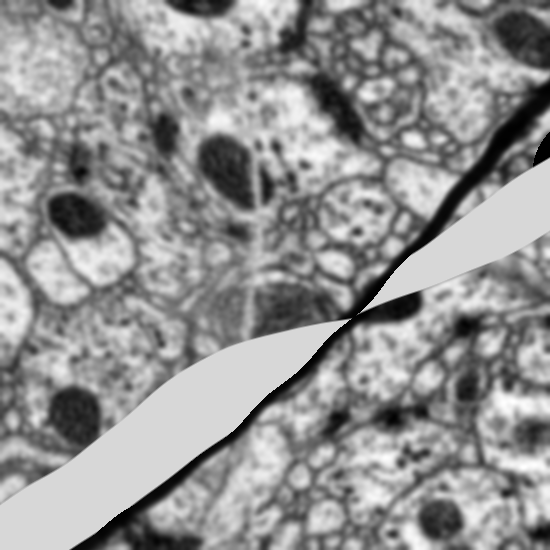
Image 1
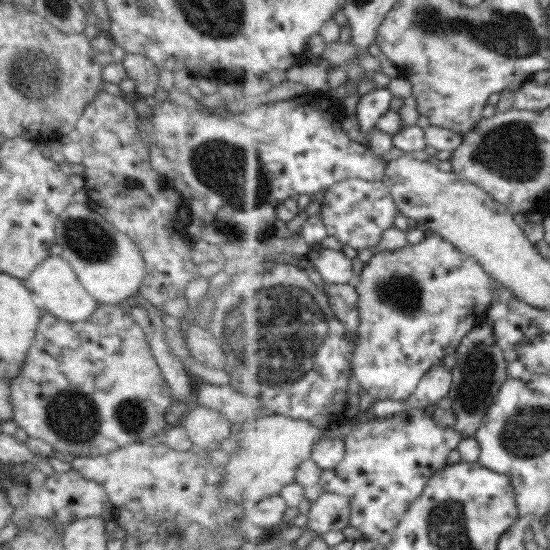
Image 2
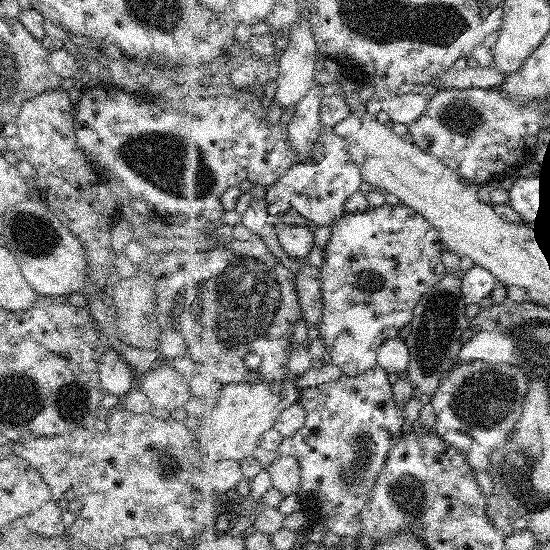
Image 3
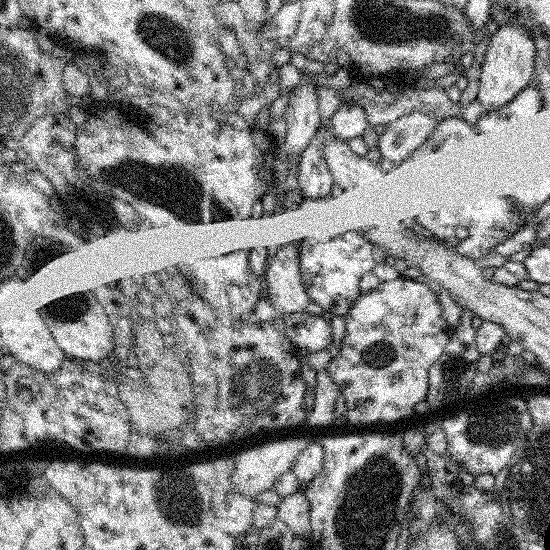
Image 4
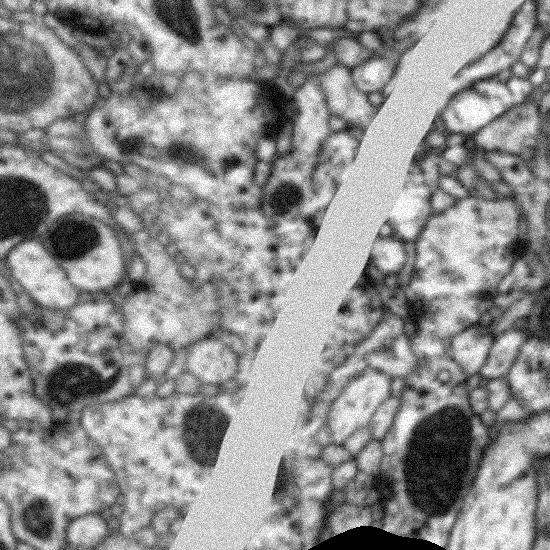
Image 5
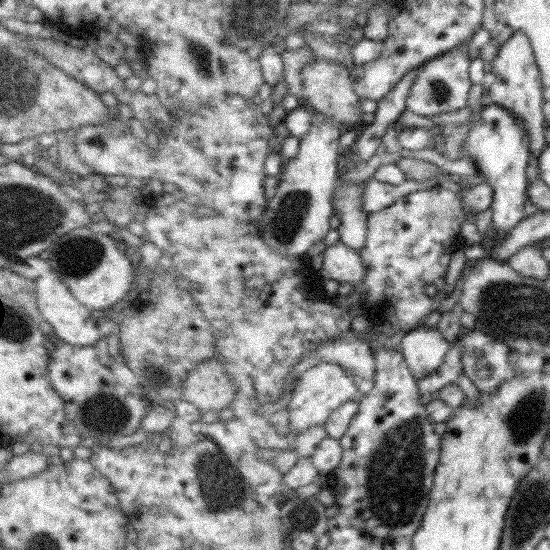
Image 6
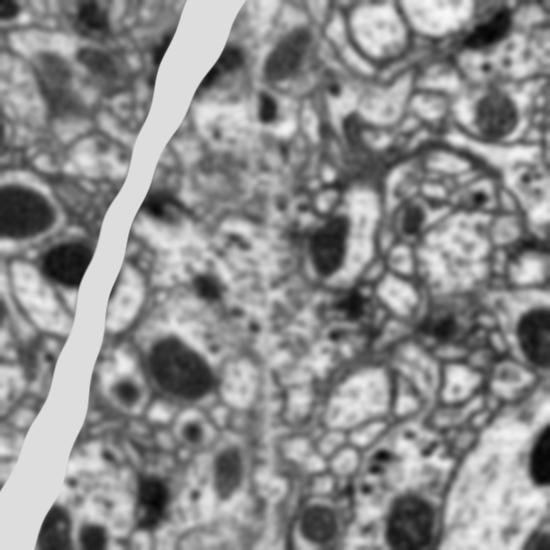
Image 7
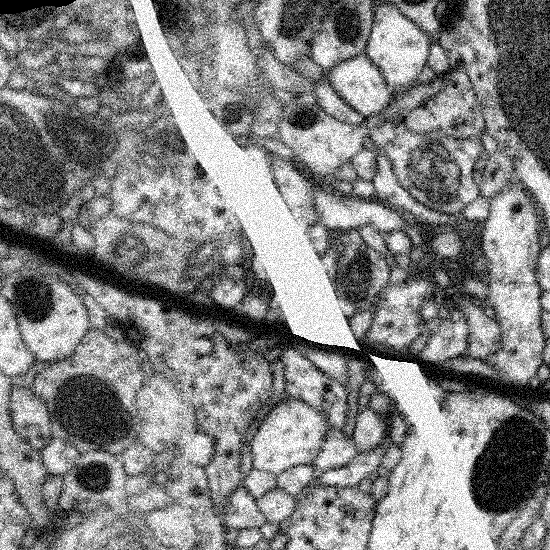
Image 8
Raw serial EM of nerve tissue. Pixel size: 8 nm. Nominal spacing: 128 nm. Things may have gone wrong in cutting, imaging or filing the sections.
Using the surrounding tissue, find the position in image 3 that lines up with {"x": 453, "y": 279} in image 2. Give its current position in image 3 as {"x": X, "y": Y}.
{"x": 412, "y": 248}

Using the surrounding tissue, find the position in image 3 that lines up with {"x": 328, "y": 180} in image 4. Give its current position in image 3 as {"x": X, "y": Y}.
{"x": 313, "y": 149}

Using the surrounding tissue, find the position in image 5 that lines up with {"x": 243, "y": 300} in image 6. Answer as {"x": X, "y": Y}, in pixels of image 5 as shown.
{"x": 253, "y": 271}

